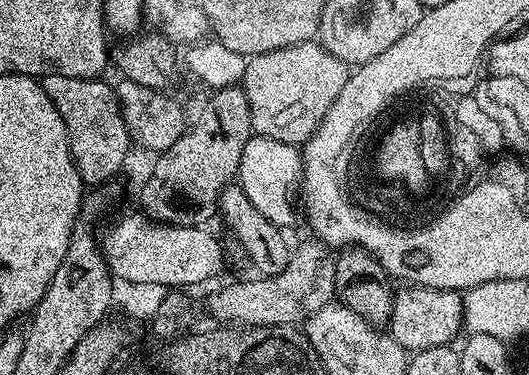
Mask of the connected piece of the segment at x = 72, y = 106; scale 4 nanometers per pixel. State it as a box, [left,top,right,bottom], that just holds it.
[39,74,131,185]

